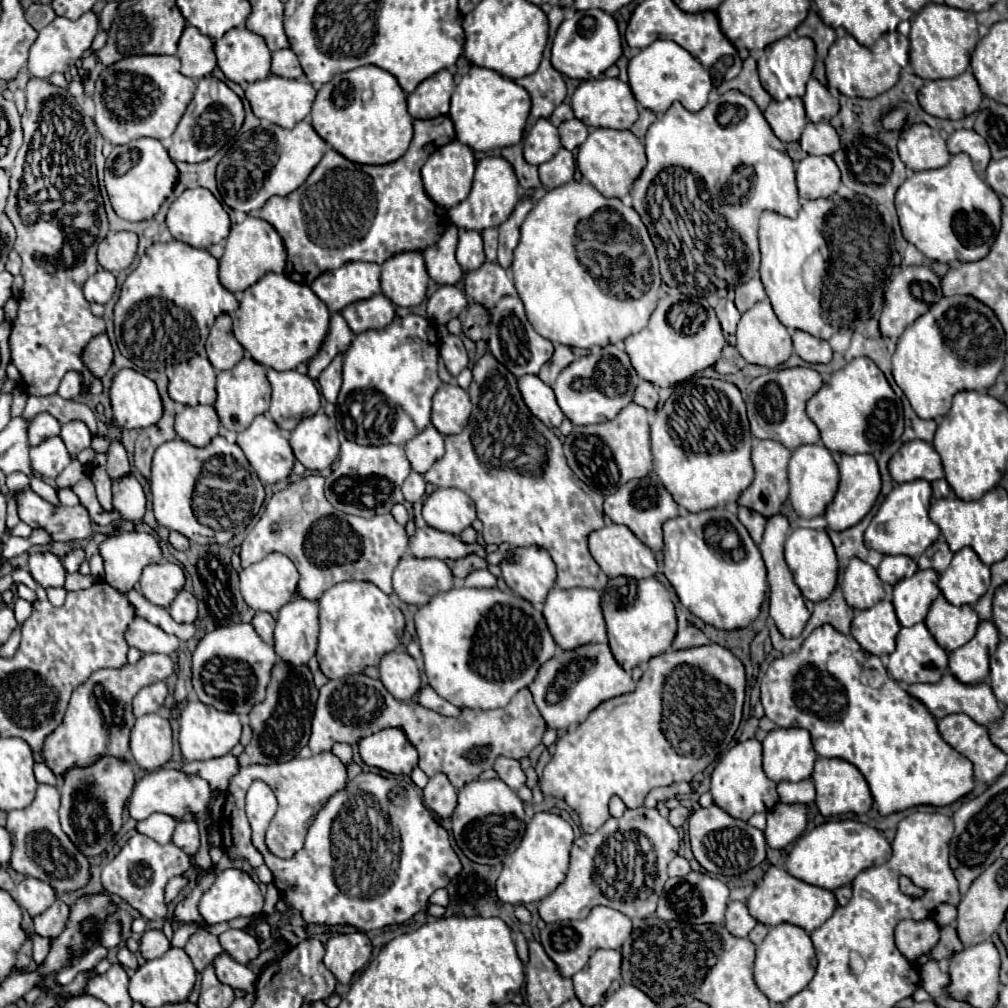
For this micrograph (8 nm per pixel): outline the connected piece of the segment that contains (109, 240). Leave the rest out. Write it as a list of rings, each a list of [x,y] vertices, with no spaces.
[[[108,232],[98,244],[98,264],[110,272],[126,270],[136,258],[136,248],[138,236],[134,232]]]

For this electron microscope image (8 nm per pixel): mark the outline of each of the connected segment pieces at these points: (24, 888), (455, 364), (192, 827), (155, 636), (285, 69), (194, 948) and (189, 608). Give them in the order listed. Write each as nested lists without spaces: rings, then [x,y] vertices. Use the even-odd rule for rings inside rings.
[[[26,878],[22,880],[16,890],[14,890],[14,896],[16,900],[22,904],[22,908],[28,910],[28,914],[34,918],[42,912],[46,912],[54,900],[56,900],[56,894],[54,890],[42,882],[42,880],[36,880],[36,878]],[[18,894],[18,896],[16,896]]]
[[[448,334],[446,338],[442,338],[440,356],[442,356],[444,364],[446,364],[446,370],[454,378],[468,366],[468,354],[466,354],[466,348],[464,348],[464,344],[462,344],[462,340],[458,336]]]
[[[182,822],[178,824],[172,842],[182,848],[188,856],[196,856],[198,848],[200,848],[200,832],[198,832],[198,824],[196,822]]]
[[[134,618],[126,630],[128,646],[138,648],[142,654],[162,652],[174,654],[180,648],[180,640],[172,634],[166,634],[162,628],[146,622],[144,618]]]
[[[276,50],[272,52],[272,74],[274,76],[282,76],[282,78],[294,78],[294,80],[302,80],[304,72],[298,64],[298,58],[292,50]]]
[[[198,930],[198,932],[188,940],[184,952],[190,956],[194,968],[196,968],[198,972],[204,972],[204,968],[206,968],[208,964],[214,964],[214,958],[216,958],[218,954],[222,954],[224,950],[222,950],[222,946],[220,946],[220,942],[218,942],[218,936],[210,934],[210,932],[206,932],[206,930]]]
[[[182,590],[172,602],[172,606],[168,608],[168,614],[176,622],[194,622],[196,620],[196,598],[190,592]]]

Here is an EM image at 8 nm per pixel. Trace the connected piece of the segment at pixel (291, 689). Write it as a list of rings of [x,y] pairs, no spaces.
[[[282,660],[276,662],[272,670],[272,680],[266,690],[266,700],[252,708],[250,728],[252,740],[238,756],[240,766],[248,764],[276,764],[288,762],[300,754],[310,740],[310,722],[314,718],[314,706],[318,698],[318,688],[312,682],[312,672],[308,666],[290,666]]]

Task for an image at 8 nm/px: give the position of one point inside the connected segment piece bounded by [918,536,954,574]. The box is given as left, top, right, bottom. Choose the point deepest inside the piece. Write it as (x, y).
(938, 556)

